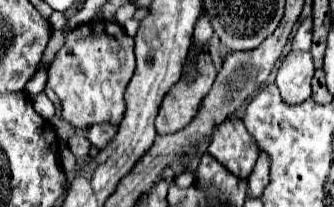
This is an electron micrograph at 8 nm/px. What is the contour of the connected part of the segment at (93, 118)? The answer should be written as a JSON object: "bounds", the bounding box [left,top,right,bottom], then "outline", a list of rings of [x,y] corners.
{"bounds":[48,19,134,131],"outline":[[[94,19],[72,29],[48,67],[48,87],[62,101],[62,119],[82,131],[104,121],[120,123],[126,111],[124,91],[134,75],[134,63],[134,37],[116,21]]]}

